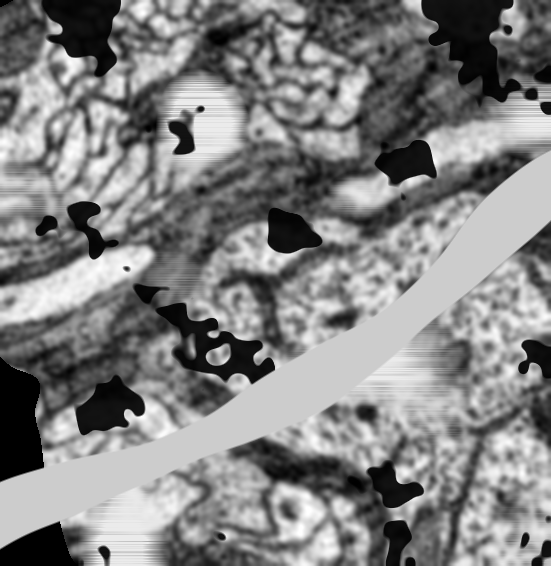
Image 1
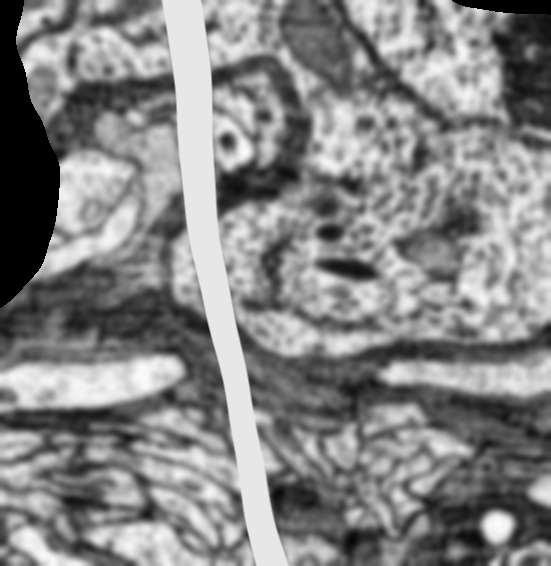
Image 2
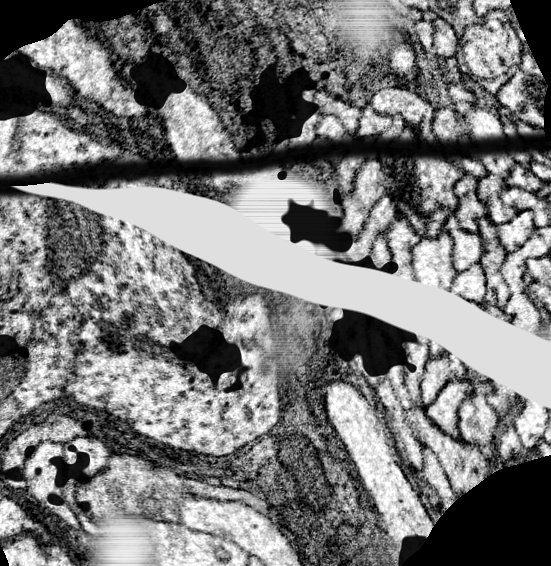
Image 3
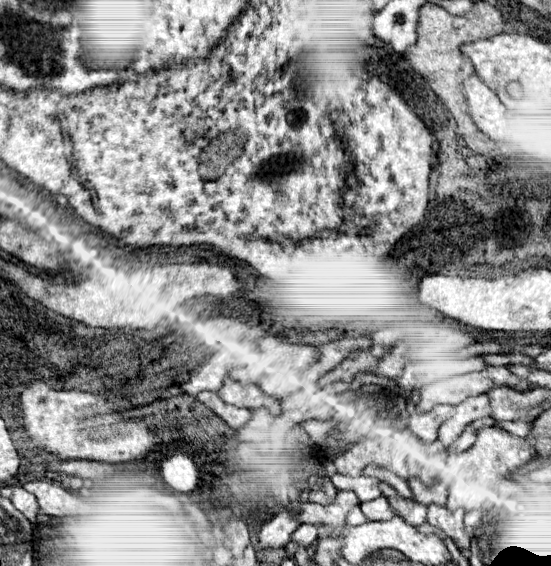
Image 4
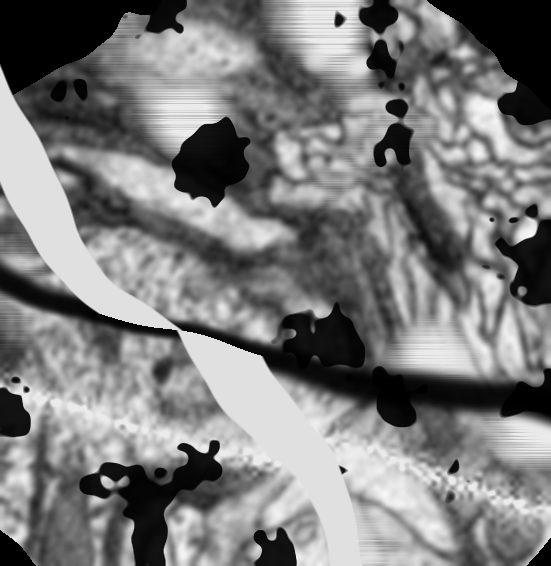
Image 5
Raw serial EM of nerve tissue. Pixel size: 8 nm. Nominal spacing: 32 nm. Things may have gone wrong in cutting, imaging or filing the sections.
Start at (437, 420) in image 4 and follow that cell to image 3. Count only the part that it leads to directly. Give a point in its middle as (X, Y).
(469, 248)

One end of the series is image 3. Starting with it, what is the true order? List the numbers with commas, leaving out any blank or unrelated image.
3, 5, 1, 2, 4

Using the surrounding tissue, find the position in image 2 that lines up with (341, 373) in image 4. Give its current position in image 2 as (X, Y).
(307, 471)

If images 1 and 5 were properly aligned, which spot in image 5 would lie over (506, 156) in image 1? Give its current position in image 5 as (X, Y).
(96, 185)

